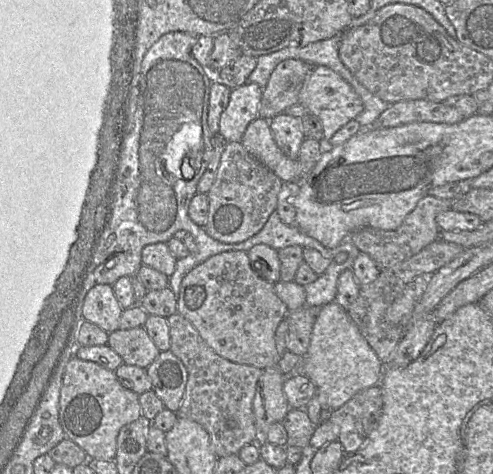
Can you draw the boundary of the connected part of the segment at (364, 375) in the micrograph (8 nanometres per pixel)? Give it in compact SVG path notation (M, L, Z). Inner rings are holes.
M335 302L326 304L318 310L310 345L306 354L302 356L302 361L303 376L308 377L314 383L316 396L322 405L322 409L336 410L340 408L358 392L379 385L384 374L382 361L362 336L346 310Z

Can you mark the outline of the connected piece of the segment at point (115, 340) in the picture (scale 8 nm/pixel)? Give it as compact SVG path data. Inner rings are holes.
M144 327L108 334L107 345L122 358L123 364L147 368L160 354Z

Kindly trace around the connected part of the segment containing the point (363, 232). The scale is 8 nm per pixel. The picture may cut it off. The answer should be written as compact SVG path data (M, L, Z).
M431 194L422 198L395 230L380 230L364 227L351 233L352 243L376 263L380 270L391 268L420 252L425 246L436 241L441 231L436 222L439 213L450 210L455 199L440 199Z

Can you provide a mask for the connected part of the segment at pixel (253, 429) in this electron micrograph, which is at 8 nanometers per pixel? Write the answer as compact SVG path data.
M179 313L169 316L167 322L170 351L183 362L188 373L178 416L193 420L208 432L212 449L218 458L238 454L245 445L260 442L253 399L264 369L231 362L219 356L202 339L193 324Z

